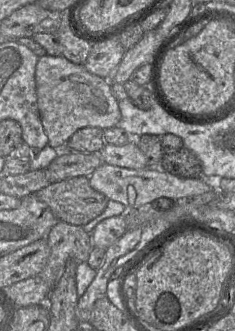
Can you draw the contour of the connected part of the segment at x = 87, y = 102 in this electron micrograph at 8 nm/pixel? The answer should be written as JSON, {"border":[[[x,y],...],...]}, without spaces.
{"border":[[[64,56],[39,57],[35,69],[37,104],[48,145],[66,150],[66,143],[79,129],[97,127],[107,129],[117,126],[121,119],[118,100],[113,96],[109,79],[89,72],[83,64],[75,64]]]}

